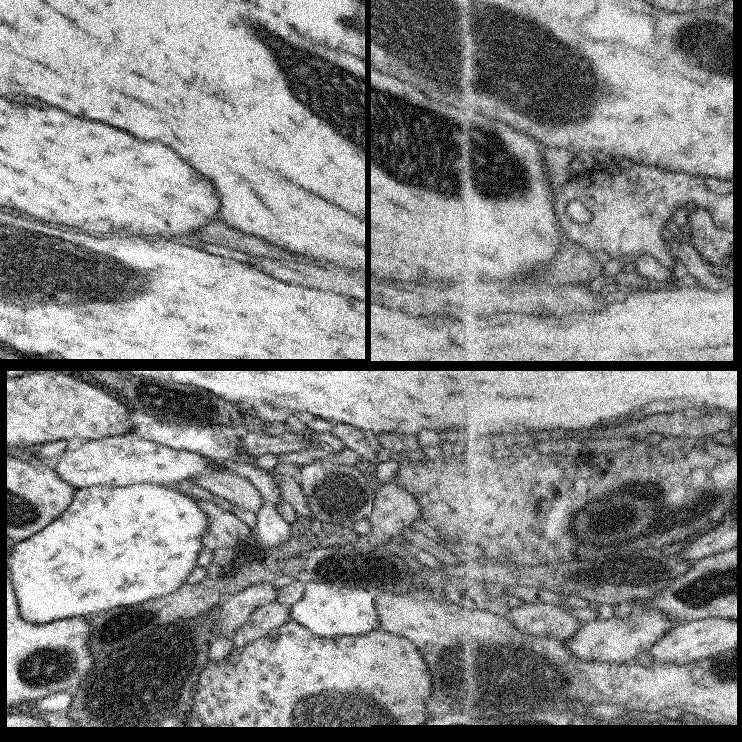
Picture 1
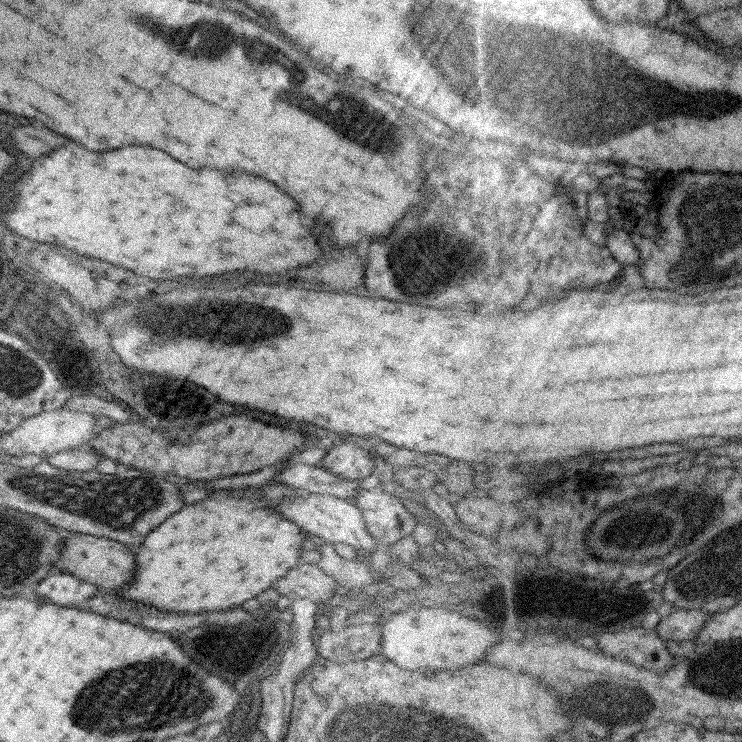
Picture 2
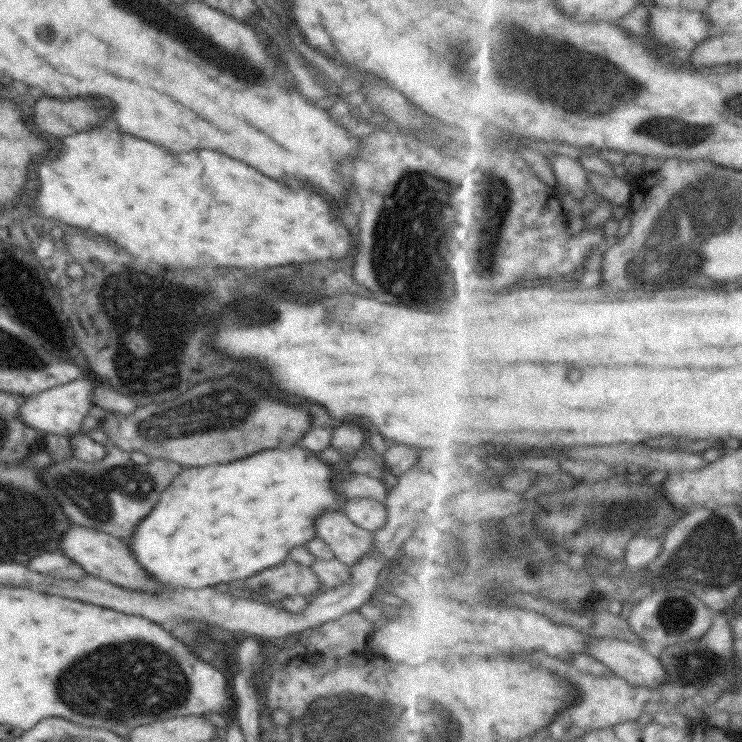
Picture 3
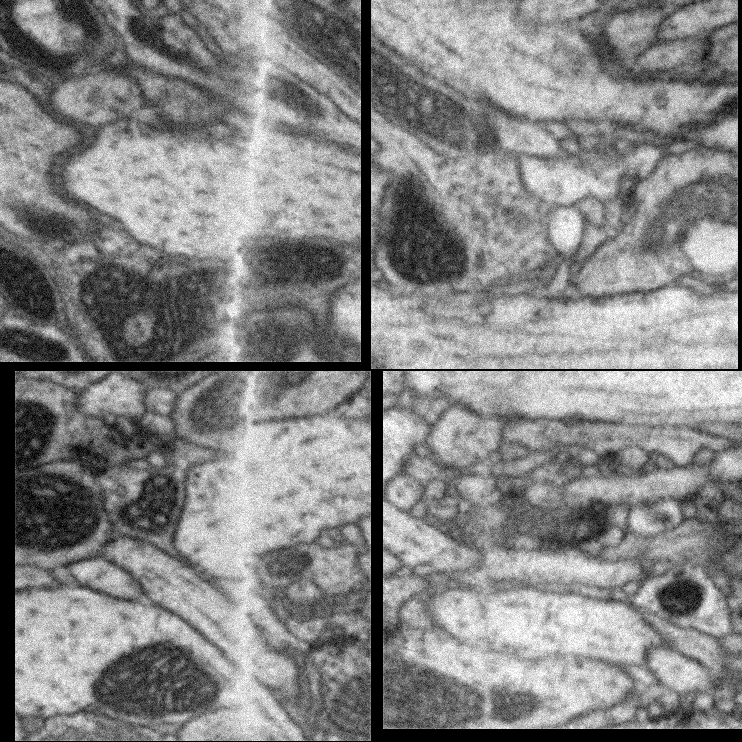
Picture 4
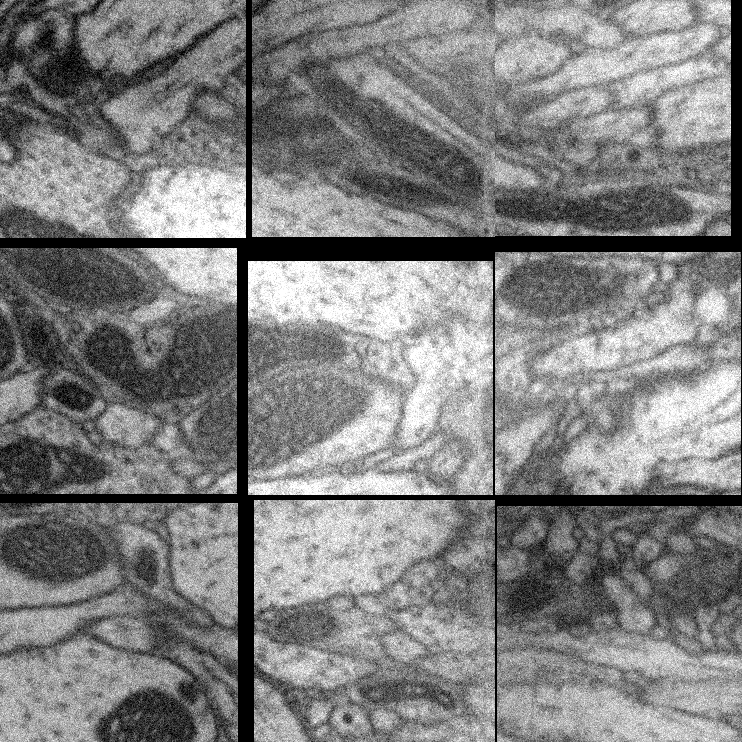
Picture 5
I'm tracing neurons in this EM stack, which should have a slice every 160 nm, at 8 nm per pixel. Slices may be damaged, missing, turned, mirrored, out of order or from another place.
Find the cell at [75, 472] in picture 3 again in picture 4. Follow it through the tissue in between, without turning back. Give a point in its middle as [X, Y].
[144, 506]

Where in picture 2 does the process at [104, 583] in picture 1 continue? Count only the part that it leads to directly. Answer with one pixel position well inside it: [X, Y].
[210, 557]

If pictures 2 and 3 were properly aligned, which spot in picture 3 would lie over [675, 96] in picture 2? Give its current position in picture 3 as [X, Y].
[668, 93]

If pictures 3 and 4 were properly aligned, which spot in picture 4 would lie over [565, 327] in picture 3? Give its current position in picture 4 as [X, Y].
[559, 322]

